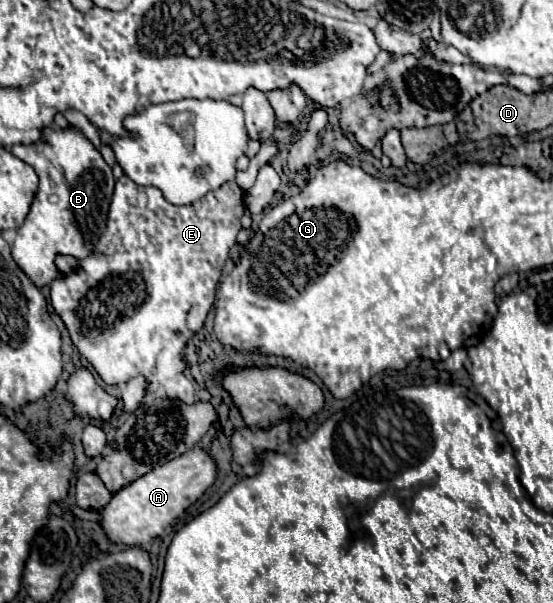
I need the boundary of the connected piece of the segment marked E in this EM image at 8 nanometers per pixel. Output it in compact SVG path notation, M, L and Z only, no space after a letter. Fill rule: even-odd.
M125 175L115 183L107 231L101 235L95 251L83 263L77 263L73 257L57 257L55 263L67 277L51 283L51 305L55 313L63 319L81 359L91 363L105 385L125 385L133 377L143 375L147 381L145 393L155 395L165 391L165 397L169 399L187 405L195 403L195 389L185 377L185 349L203 329L215 303L217 283L229 249L241 231L243 213L243 189L235 181L221 185L217 191L183 207L171 205L157 187L139 187ZM75 265L81 267L79 273L73 271Z

